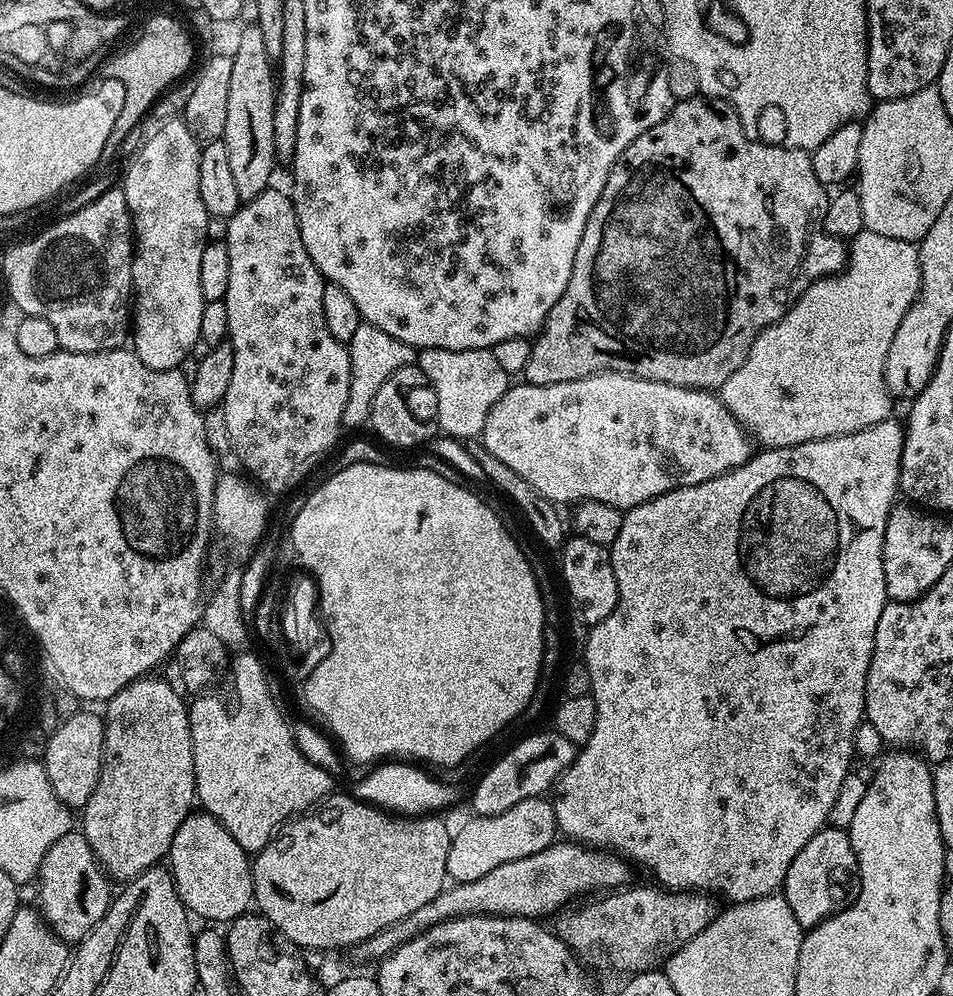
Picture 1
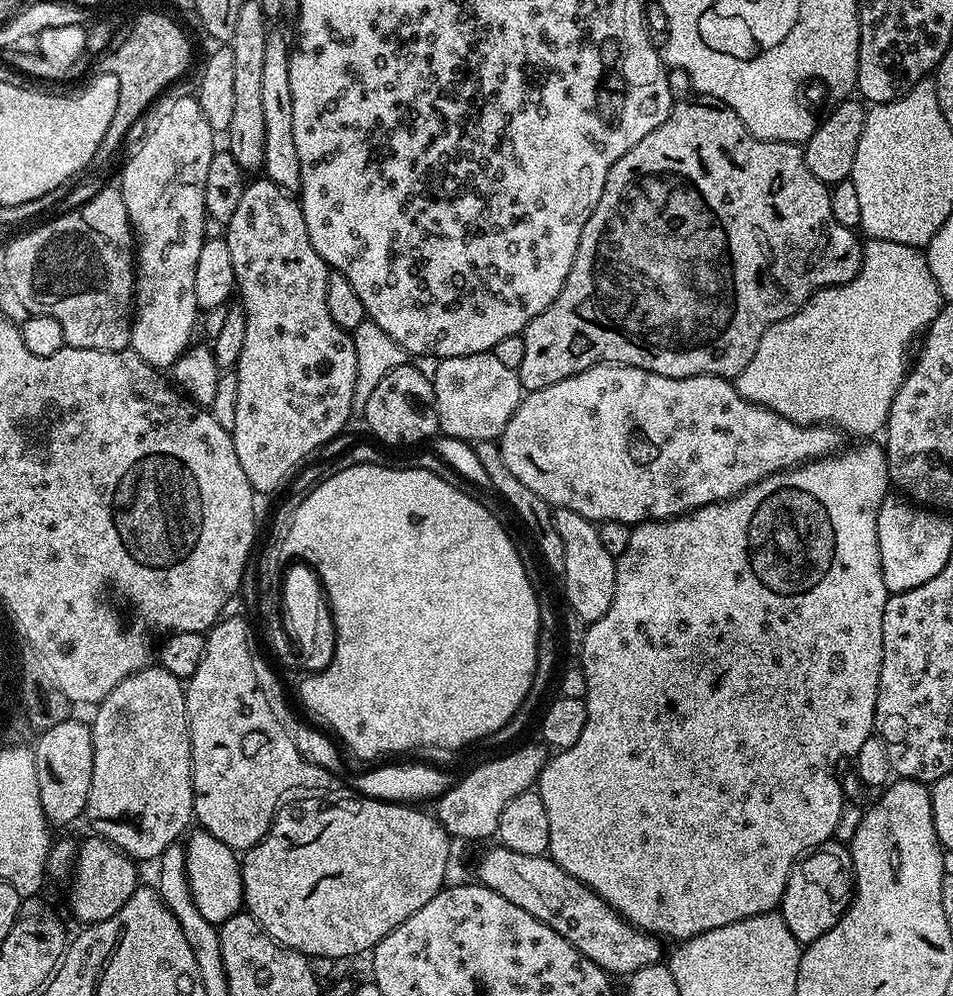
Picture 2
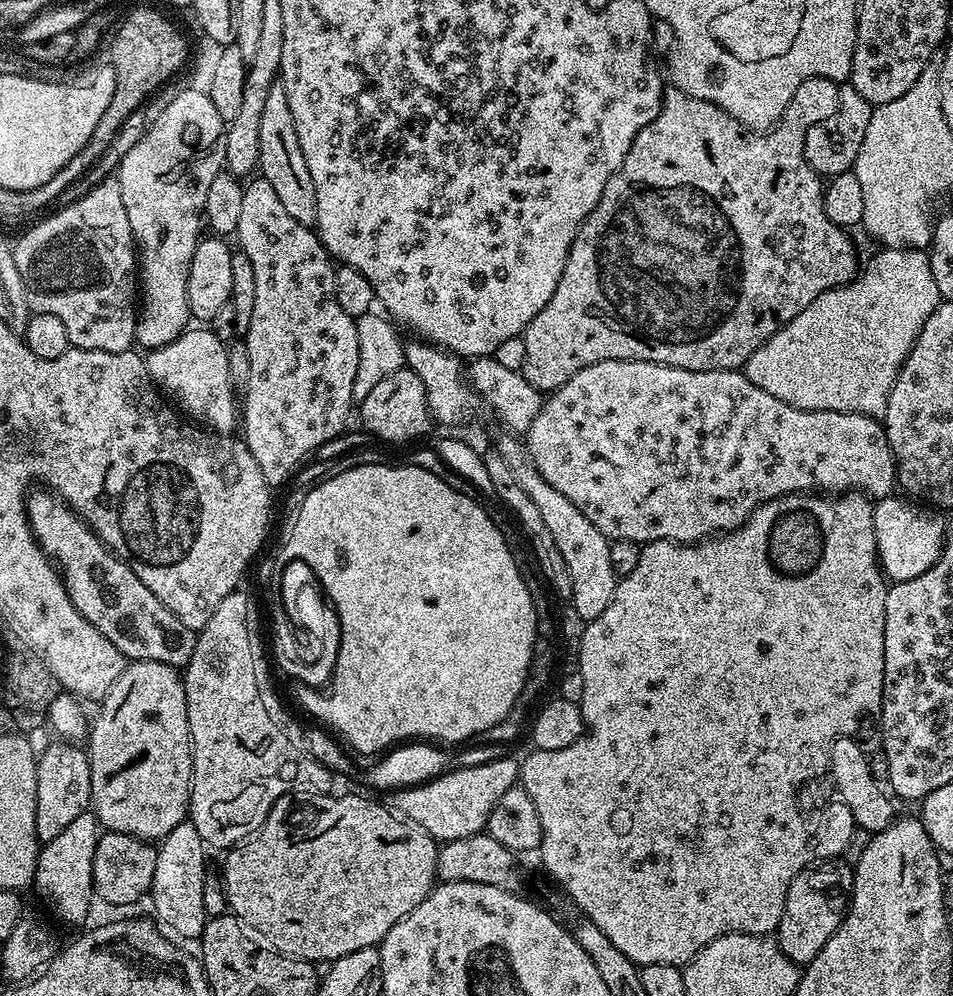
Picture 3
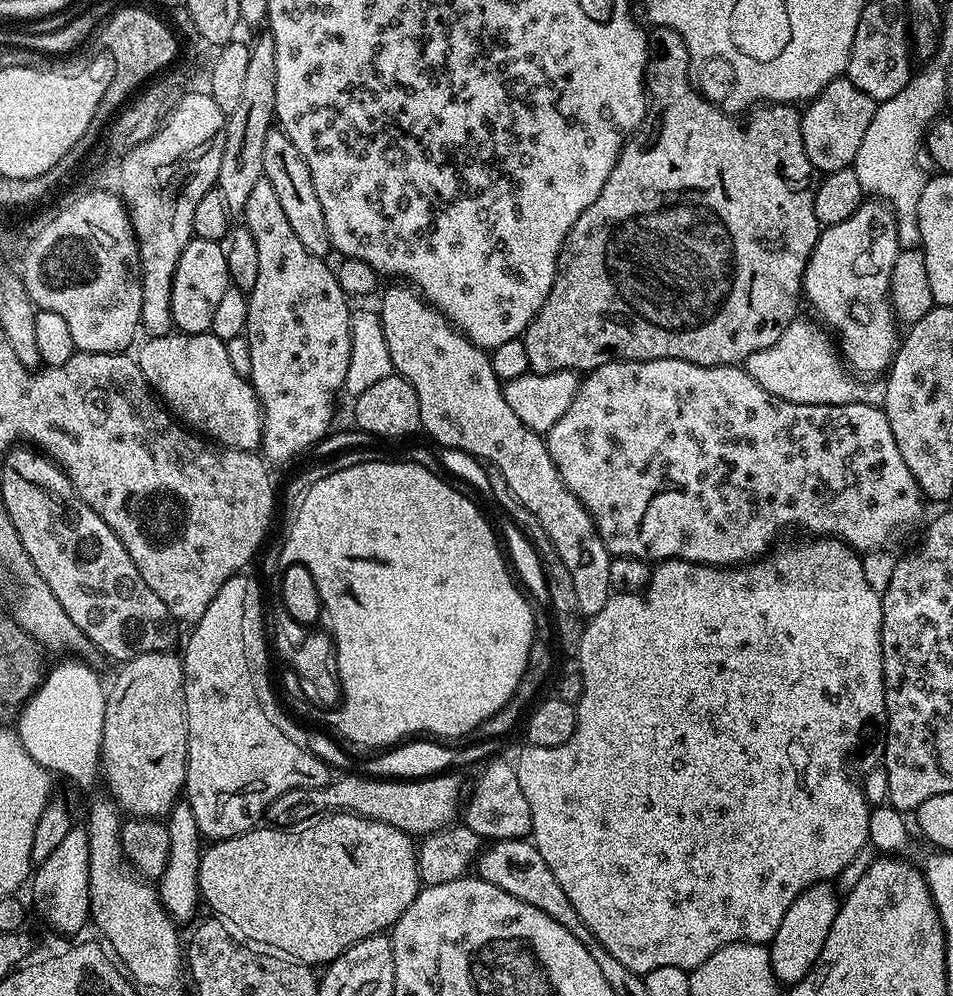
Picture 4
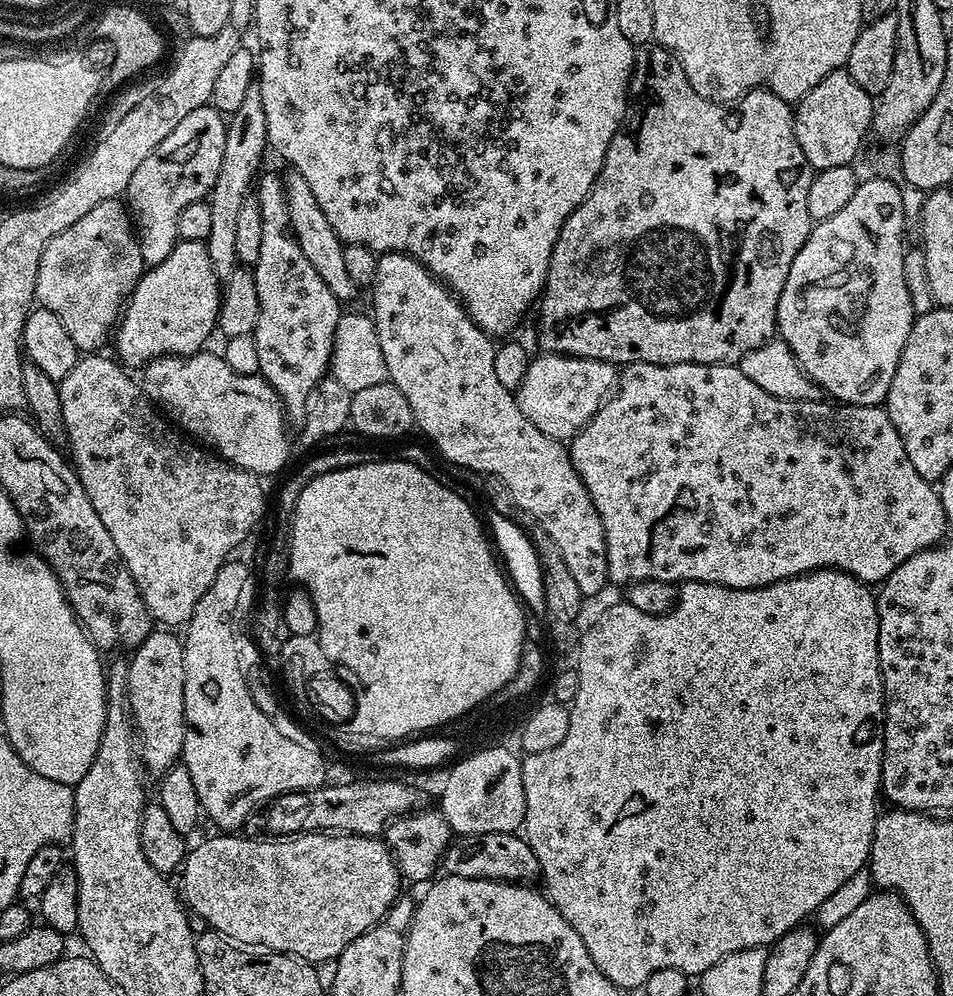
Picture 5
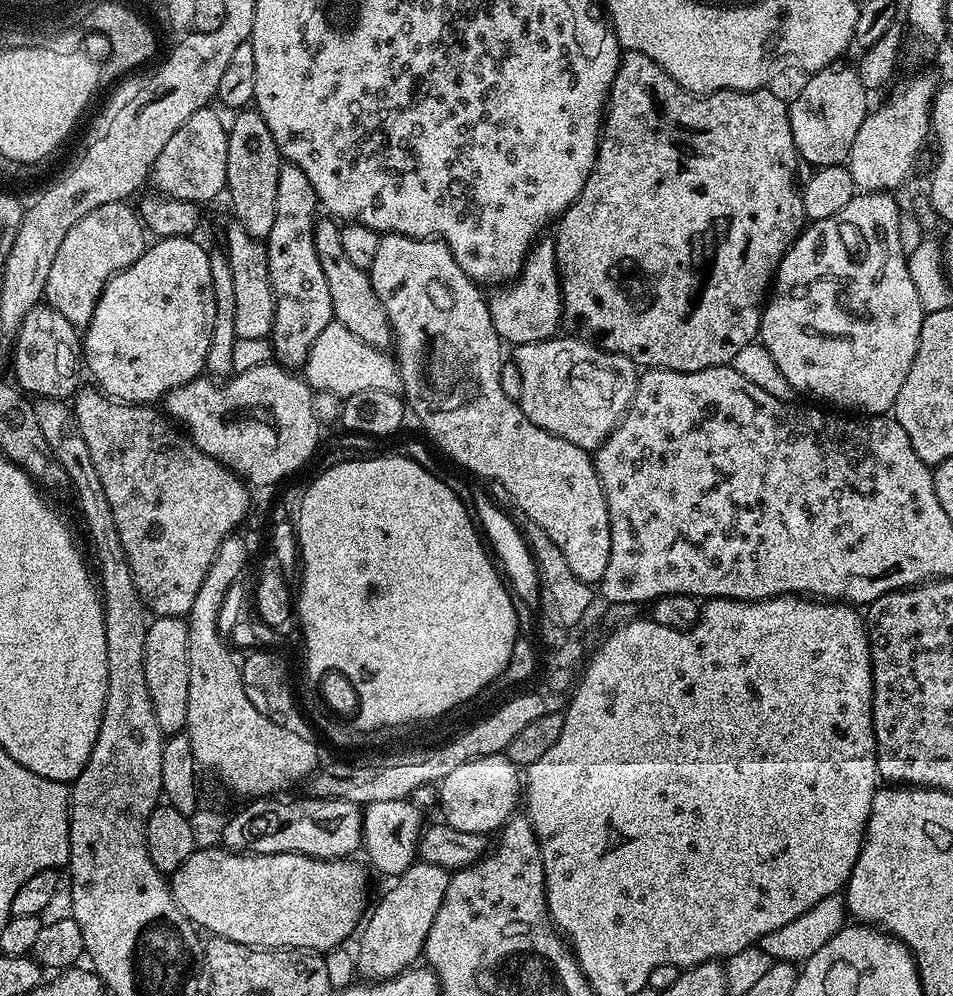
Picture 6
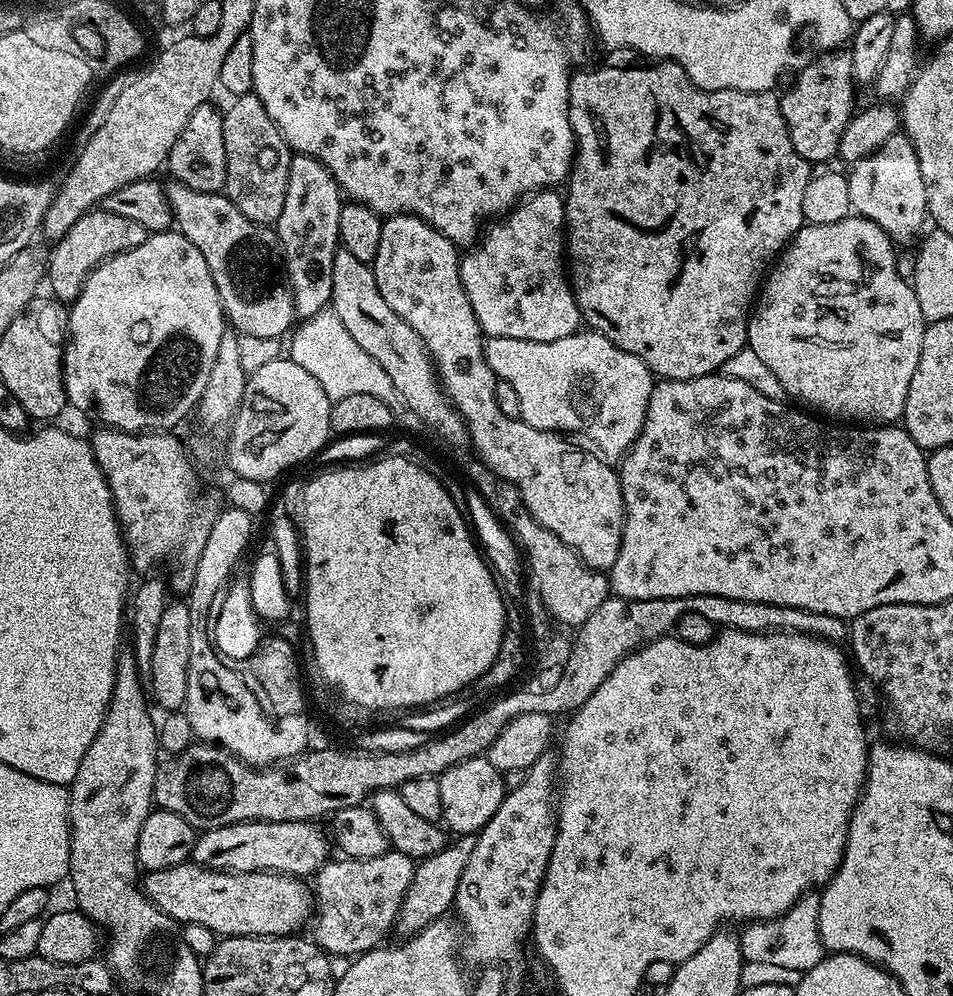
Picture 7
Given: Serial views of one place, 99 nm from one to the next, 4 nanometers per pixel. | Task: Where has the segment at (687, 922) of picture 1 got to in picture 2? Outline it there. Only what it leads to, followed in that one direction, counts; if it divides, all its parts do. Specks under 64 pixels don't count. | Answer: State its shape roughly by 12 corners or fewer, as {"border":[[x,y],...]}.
{"border":[[488,848],[475,879],[613,977],[661,963],[551,856]]}

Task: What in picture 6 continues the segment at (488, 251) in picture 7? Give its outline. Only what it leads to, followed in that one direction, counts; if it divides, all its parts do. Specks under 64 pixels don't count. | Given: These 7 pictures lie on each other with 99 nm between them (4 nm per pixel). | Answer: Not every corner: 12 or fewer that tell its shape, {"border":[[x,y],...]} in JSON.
{"border":[[537,239],[487,297],[505,345],[551,340],[564,311],[556,241]]}

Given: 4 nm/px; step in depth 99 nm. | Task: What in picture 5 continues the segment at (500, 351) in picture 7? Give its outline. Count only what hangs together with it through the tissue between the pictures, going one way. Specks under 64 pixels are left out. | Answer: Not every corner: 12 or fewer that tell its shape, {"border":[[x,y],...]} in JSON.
{"border":[[540,354],[515,398],[571,441],[615,389],[601,360]]}

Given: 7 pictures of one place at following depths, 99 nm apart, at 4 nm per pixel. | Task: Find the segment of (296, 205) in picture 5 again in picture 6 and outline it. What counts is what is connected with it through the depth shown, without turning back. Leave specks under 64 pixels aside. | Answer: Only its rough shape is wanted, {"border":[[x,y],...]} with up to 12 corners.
{"border":[[332,218],[317,219],[314,250],[335,323],[370,347],[393,338],[371,275],[346,259]]}

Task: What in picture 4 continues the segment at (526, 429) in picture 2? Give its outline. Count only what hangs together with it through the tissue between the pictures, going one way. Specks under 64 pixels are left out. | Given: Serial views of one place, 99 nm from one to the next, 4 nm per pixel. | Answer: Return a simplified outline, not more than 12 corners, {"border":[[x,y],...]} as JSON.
{"border":[[611,360],[546,443],[609,556],[865,554],[925,501],[883,407]]}

